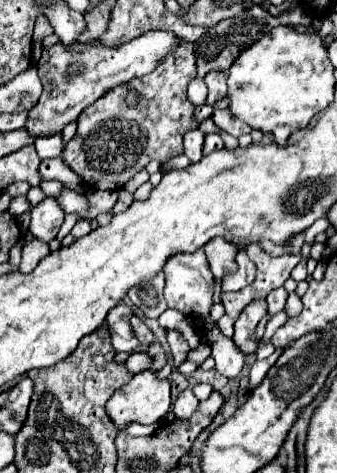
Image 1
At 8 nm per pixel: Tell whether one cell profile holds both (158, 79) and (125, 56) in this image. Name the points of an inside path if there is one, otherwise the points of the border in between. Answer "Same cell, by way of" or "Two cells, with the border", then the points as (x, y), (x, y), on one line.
Two cells, with the border (119, 86), (129, 83), (133, 78), (150, 74), (161, 64), (162, 59), (165, 59), (170, 54)

